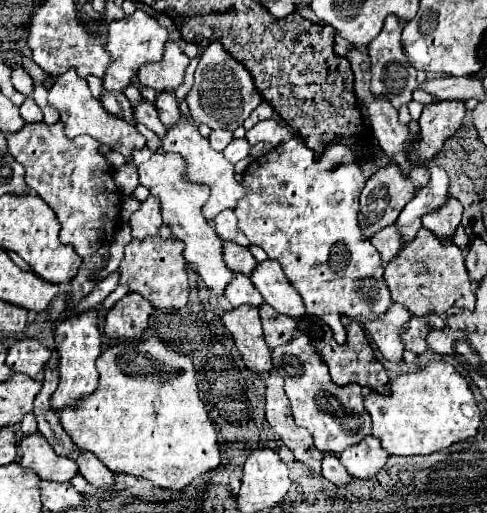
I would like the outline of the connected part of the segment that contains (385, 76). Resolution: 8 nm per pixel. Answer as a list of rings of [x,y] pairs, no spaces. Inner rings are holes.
[[[387,16],[383,30],[367,48],[369,56],[371,56],[371,92],[385,94],[395,108],[409,102],[411,92],[417,88],[417,80],[415,80],[417,70],[407,62],[407,56],[401,46],[401,30],[403,30],[401,20],[397,16]]]

